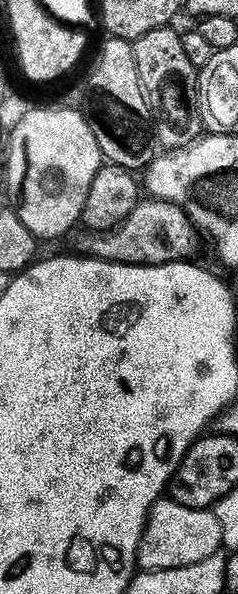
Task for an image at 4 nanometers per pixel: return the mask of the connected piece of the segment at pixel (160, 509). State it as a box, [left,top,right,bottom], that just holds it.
[137,497,222,571]

